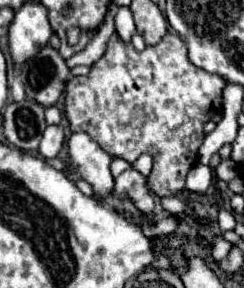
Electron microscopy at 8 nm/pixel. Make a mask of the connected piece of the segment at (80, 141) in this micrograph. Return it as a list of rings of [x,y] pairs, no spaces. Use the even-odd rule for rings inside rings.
[[[73,132],[67,140],[69,148],[69,166],[87,180],[99,196],[105,196],[113,190],[113,176],[109,172],[111,156],[89,138],[85,132]]]

